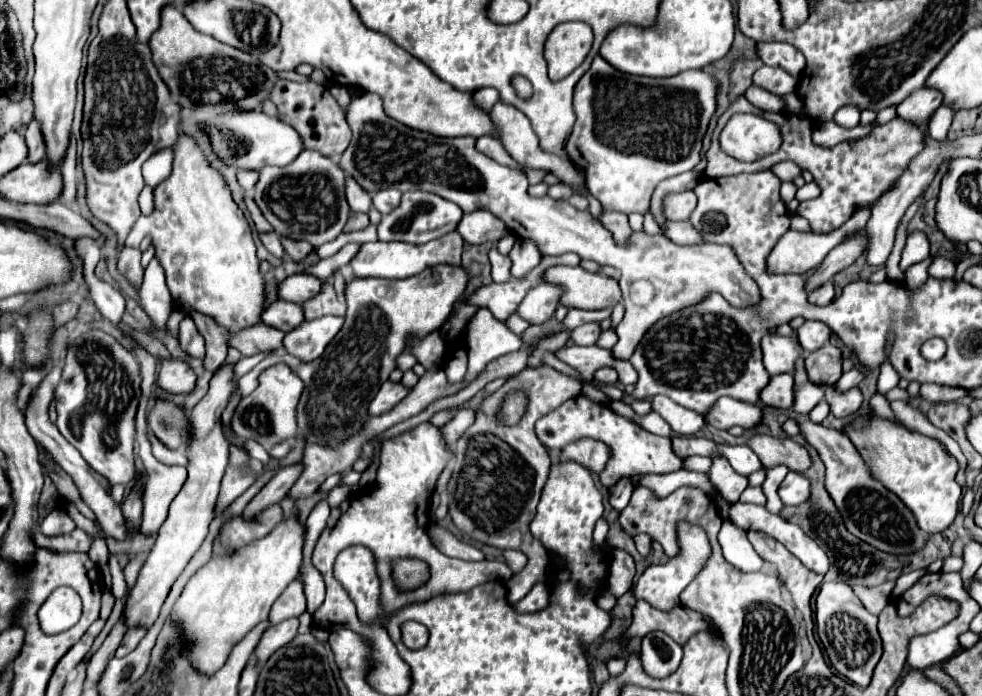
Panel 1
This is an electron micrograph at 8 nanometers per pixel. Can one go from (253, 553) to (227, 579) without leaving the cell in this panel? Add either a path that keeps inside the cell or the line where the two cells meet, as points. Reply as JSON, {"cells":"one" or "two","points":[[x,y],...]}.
{"cells":"one","points":[[236,562]]}

